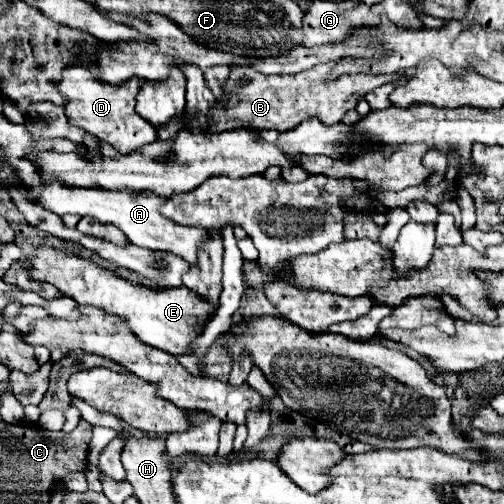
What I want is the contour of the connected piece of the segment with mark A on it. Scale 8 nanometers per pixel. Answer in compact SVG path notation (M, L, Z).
M54 180L48 182L48 192L38 194L40 206L54 214L78 214L78 216L94 216L102 224L114 224L118 226L126 238L136 244L150 250L164 250L170 254L176 254L184 258L188 264L196 264L196 244L206 238L204 228L190 228L180 226L174 220L168 220L160 214L160 204L166 200L152 194L152 192L118 192L118 190L104 190L104 188L64 188L64 184L56 184Z

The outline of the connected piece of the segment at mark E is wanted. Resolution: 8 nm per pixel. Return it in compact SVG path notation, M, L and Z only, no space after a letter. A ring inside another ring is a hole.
M40 244L38 250L22 262L34 282L48 282L56 286L64 296L70 296L76 304L96 306L108 314L116 314L126 320L128 328L136 338L152 348L160 348L170 352L172 356L192 354L192 340L204 332L204 324L210 316L216 314L216 306L200 300L186 286L178 288L158 288L158 286L142 286L134 284L90 260L78 258L68 252L60 252L52 246ZM196 324L200 328L196 328Z

